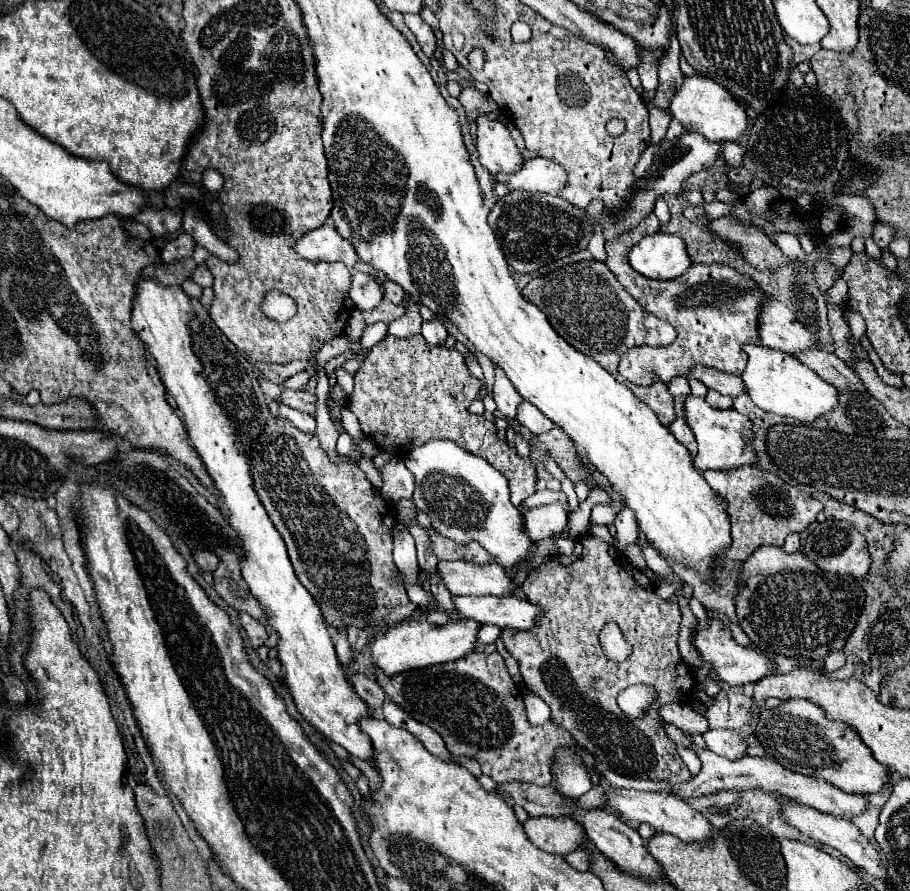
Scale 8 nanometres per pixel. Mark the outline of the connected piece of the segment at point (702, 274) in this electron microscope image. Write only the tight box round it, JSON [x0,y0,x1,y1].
[606,212,770,386]

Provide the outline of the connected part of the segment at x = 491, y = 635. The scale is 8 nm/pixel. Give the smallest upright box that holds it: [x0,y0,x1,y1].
[476,626,502,650]

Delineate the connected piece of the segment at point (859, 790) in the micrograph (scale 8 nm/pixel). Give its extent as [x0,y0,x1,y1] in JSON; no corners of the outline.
[756,700,892,796]

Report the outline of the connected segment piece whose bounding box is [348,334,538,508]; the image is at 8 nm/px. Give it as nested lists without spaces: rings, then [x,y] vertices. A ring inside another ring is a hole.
[[[388,334],[372,346],[372,352],[356,372],[348,408],[358,416],[366,438],[374,440],[382,450],[394,446],[400,456],[406,456],[416,446],[436,438],[448,438],[464,450],[486,458],[508,478],[510,500],[518,508],[536,492],[538,462],[532,458],[520,458],[514,446],[498,438],[494,422],[468,410],[478,392],[480,380],[470,374],[464,354],[456,348],[432,346],[420,334],[410,338]]]

